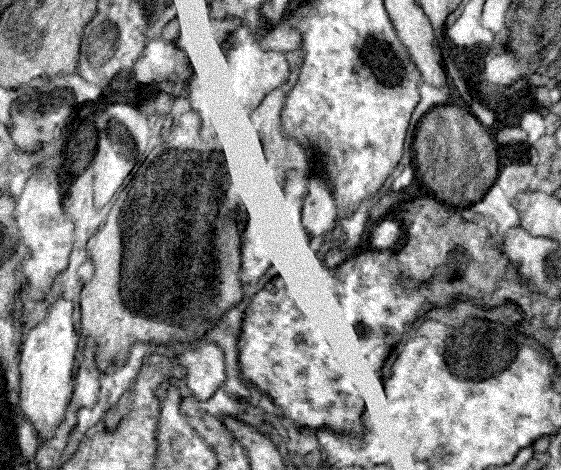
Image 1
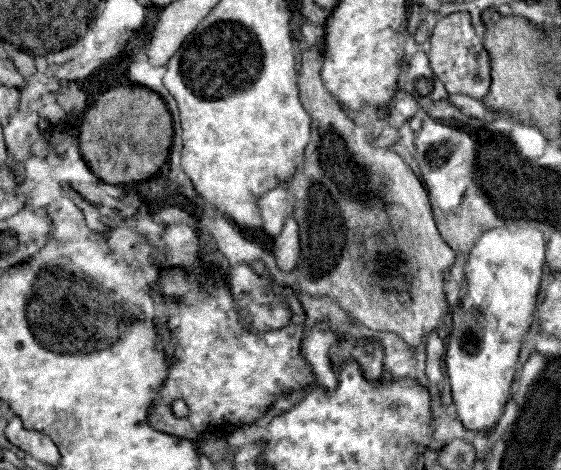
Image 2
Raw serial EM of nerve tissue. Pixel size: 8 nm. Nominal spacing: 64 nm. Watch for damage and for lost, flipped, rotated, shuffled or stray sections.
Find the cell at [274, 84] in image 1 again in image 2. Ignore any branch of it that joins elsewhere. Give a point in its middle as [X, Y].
[365, 37]

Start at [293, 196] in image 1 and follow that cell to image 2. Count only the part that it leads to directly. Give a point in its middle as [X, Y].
[287, 248]

